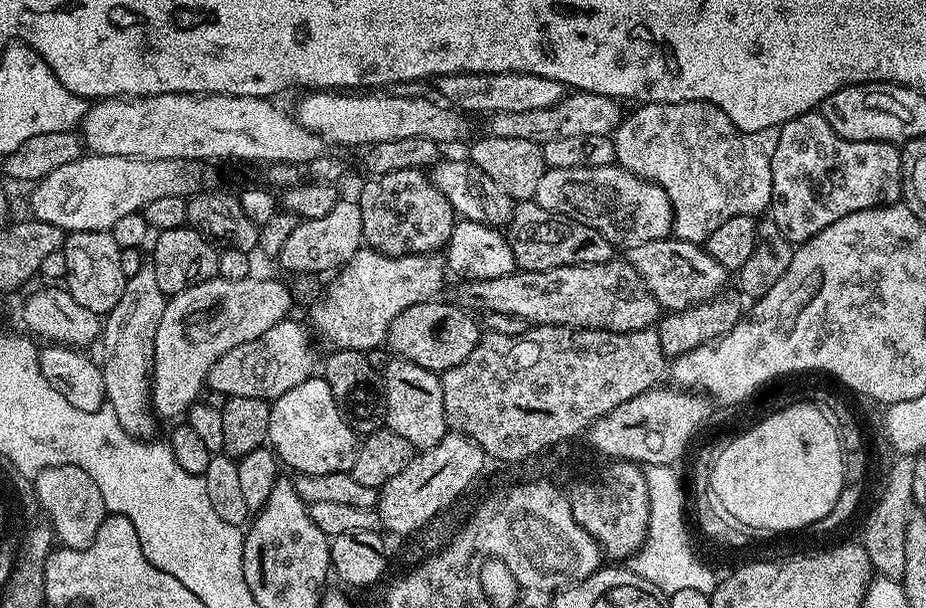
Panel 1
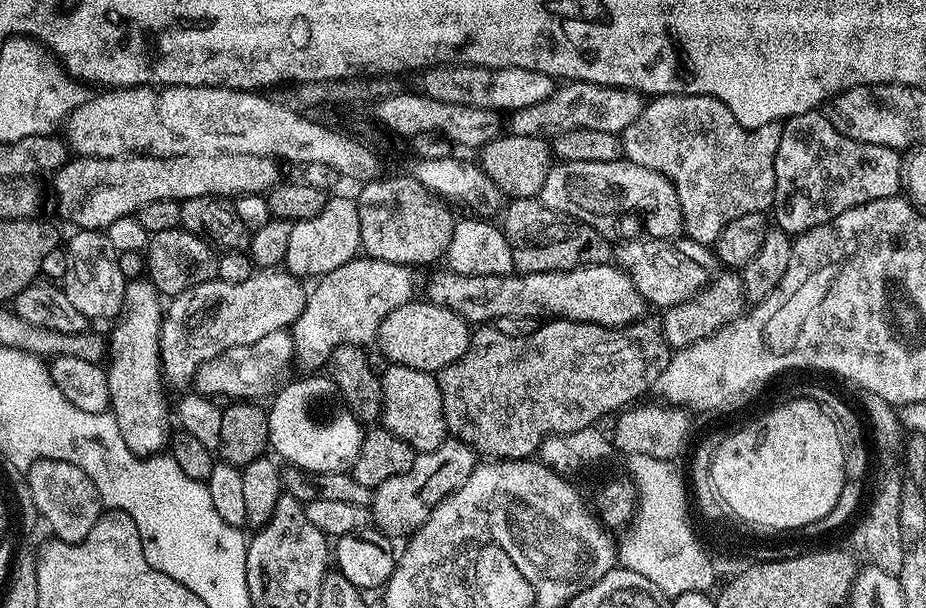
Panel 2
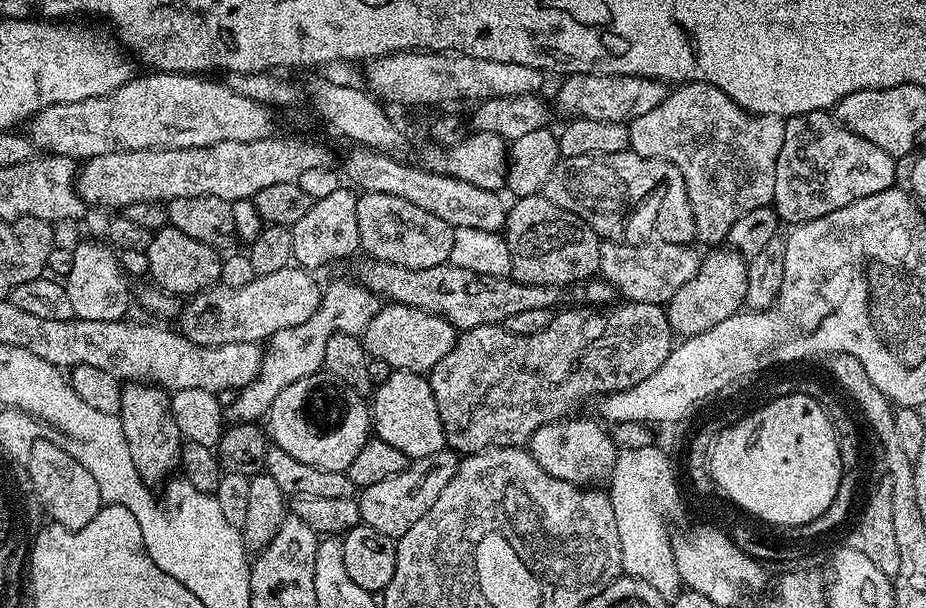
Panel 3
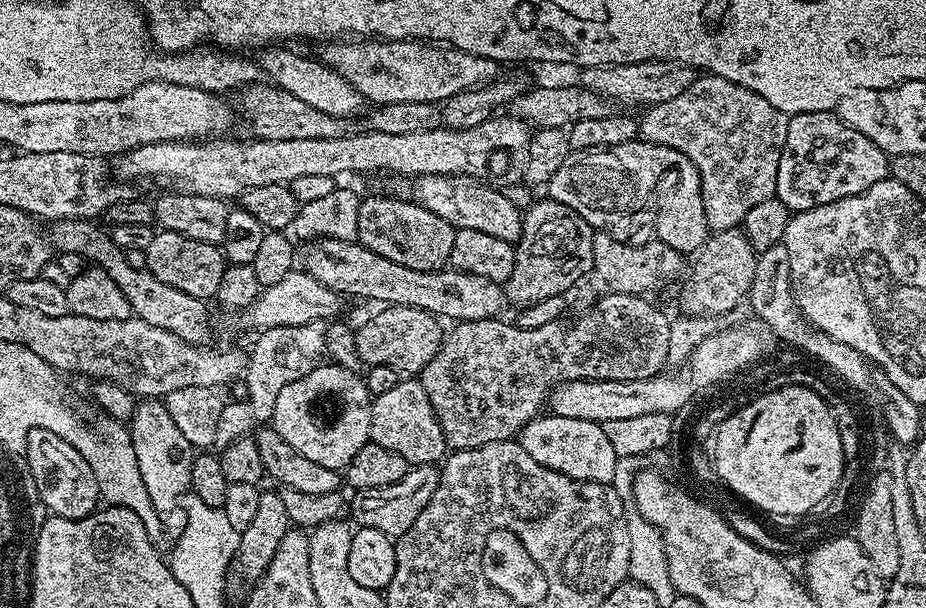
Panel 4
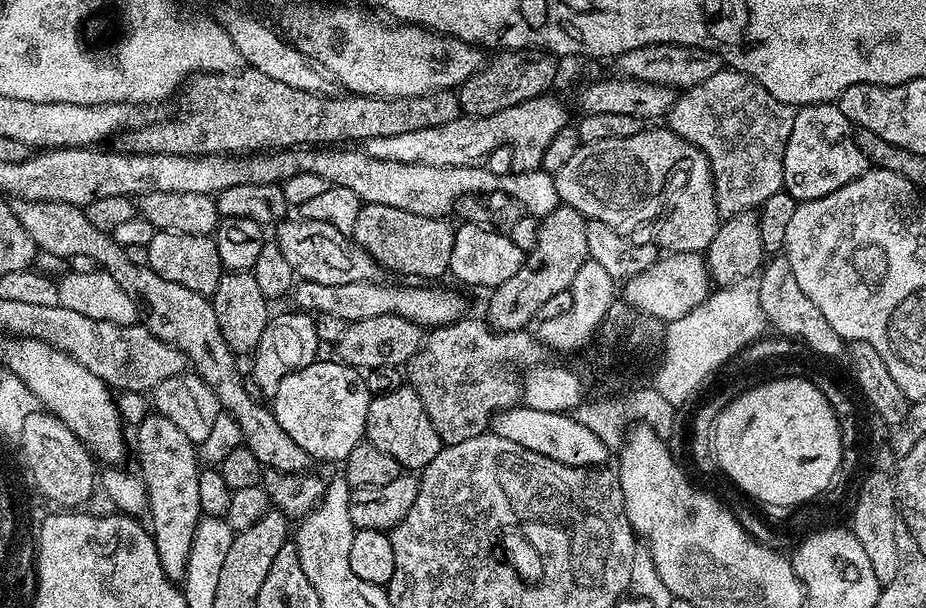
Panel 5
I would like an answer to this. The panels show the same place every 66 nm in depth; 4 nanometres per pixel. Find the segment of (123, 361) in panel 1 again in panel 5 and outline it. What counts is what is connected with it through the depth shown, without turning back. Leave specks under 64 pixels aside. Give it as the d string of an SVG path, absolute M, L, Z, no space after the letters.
M149 414L141 424L134 428L136 434L136 460L140 463L138 475L144 481L144 488L148 491L148 512L156 515L164 523L164 532L158 530L152 532L152 540L158 550L158 562L162 562L162 570L174 582L184 580L188 569L190 550L194 542L196 526L202 519L200 503L198 502L198 478L200 477L201 463L198 459L197 445L192 443L170 418L159 414Z

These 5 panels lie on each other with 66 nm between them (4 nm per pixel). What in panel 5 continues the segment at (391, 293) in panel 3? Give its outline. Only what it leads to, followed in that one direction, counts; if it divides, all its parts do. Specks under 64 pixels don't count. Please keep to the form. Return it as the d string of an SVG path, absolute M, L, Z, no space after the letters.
M303 218L285 219L275 225L274 242L286 254L301 281L318 282L322 286L346 286L348 282L376 282L382 269L362 245L344 236L326 222L314 222Z

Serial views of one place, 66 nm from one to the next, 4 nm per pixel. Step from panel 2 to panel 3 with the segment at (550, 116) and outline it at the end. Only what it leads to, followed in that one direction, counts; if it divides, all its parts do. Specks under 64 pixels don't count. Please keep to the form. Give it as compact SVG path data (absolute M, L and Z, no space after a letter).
M568 74L563 77L556 92L554 108L565 112L565 117L598 122L628 124L634 118L654 110L654 106L666 102L670 88L663 80L651 80L645 76L599 76L590 74Z

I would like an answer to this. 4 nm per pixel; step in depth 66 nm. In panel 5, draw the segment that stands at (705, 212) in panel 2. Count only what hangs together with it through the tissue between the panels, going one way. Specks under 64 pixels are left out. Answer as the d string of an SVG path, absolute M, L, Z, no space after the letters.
M721 70L706 78L706 82L681 91L668 111L666 124L708 156L712 181L716 184L716 205L721 217L727 218L739 212L759 209L770 194L783 189L786 142L790 138L790 130L794 130L795 117L796 108L793 105L778 102L778 98L774 98L774 94L770 94L770 90L754 78L735 70Z

